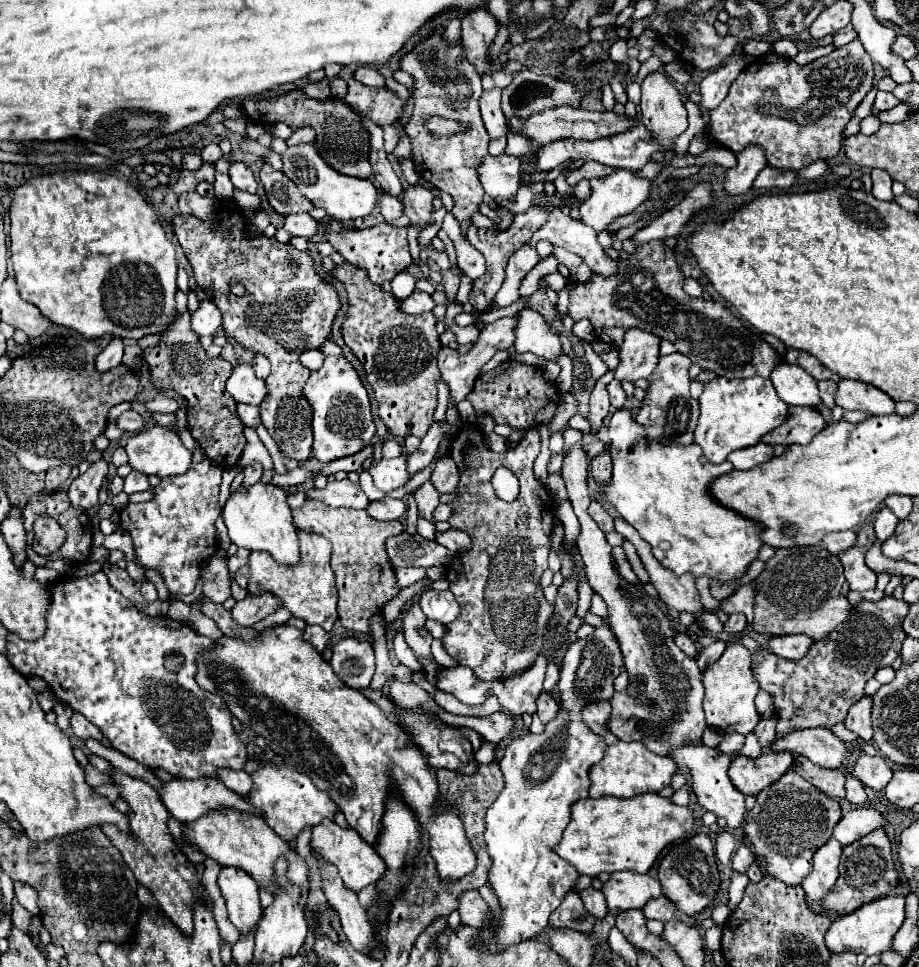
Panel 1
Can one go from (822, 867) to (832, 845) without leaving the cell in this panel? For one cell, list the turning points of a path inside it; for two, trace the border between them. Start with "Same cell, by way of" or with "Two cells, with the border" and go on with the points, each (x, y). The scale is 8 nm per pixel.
Same cell, by way of (823, 856)

